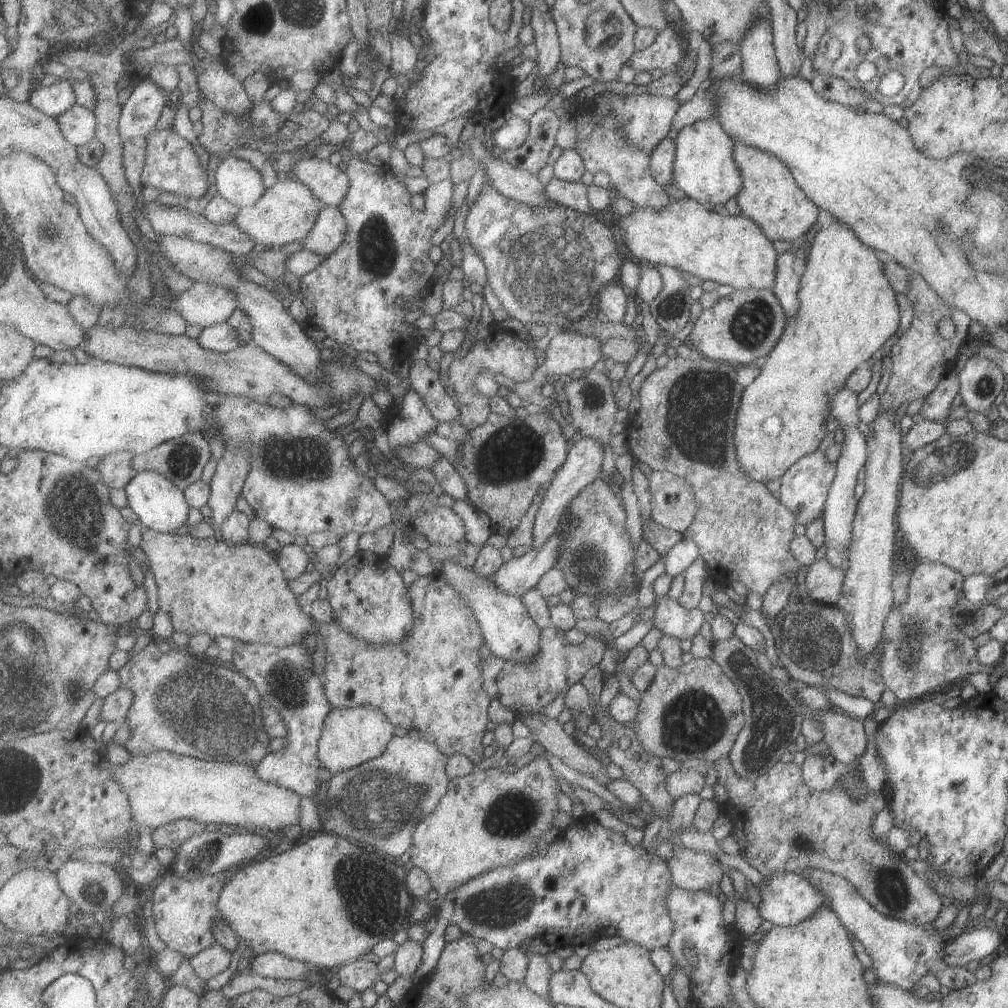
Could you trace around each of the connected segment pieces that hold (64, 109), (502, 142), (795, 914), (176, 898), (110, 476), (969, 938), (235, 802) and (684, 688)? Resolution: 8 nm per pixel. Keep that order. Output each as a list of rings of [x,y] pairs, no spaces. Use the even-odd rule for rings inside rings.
[[[58,80],[50,87],[32,90],[30,101],[33,106],[49,116],[60,118],[79,104],[73,81]]]
[[[518,116],[507,117],[506,123],[495,131],[492,144],[503,153],[521,148],[531,136],[531,122]]]
[[[782,872],[770,879],[762,878],[760,889],[762,902],[758,910],[761,918],[780,927],[792,927],[805,922],[829,902],[802,874]]]
[[[241,863],[221,874],[196,881],[184,881],[171,871],[160,874],[154,882],[156,885],[153,895],[154,916],[157,933],[168,948],[180,952],[188,959],[193,959],[219,942],[214,936],[216,920],[229,923],[221,910],[222,894],[246,864],[250,863]]]
[[[134,452],[115,453],[101,460],[98,470],[112,489],[126,489],[139,473],[134,469]]]
[[[982,927],[980,930],[964,931],[945,947],[943,959],[947,965],[966,967],[969,962],[986,962],[1002,943],[998,928]]]
[[[158,750],[153,753],[134,753],[133,758],[122,765],[114,762],[113,776],[130,798],[133,820],[138,825],[149,825],[154,830],[179,819],[218,823],[230,830],[238,826],[252,829],[260,827],[268,830],[271,836],[287,827],[300,825],[302,796],[287,787],[261,780],[257,766],[247,763],[204,761],[189,755]]]
[[[712,657],[693,658],[688,664],[683,663],[676,669],[660,665],[651,688],[641,695],[636,725],[633,728],[639,742],[648,753],[658,758],[667,757],[679,764],[693,759],[712,763],[720,758],[729,757],[745,724],[742,696]]]

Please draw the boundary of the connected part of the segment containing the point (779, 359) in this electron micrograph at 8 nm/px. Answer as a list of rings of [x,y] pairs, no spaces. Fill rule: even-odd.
[[[838,220],[816,234],[798,295],[800,309],[797,316],[788,318],[780,341],[767,357],[766,366],[758,370],[758,376],[743,391],[736,418],[737,458],[741,470],[757,482],[781,479],[792,464],[818,450],[820,442],[828,434],[826,420],[830,415],[831,398],[845,387],[854,370],[866,365],[881,352],[884,343],[898,331],[900,325],[897,293],[886,278],[878,252],[863,244],[850,226]],[[768,416],[780,416],[784,420],[784,430],[778,436],[768,436],[764,432],[762,422]]]

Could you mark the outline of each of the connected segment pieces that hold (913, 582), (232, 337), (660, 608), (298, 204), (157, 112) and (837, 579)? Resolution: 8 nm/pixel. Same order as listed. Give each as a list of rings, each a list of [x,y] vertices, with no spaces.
[[[917,560],[913,565],[911,578],[908,582],[907,602],[898,607],[894,605],[890,615],[886,618],[883,640],[879,647],[882,677],[886,689],[892,691],[896,695],[897,701],[903,703],[917,698],[925,698],[934,693],[934,688],[954,683],[961,676],[973,673],[992,675],[1001,665],[1001,662],[993,666],[982,665],[977,658],[973,639],[967,638],[960,632],[951,618],[952,606],[960,601],[966,604],[962,597],[964,576],[951,570],[948,566],[931,561]]]
[[[229,321],[219,323],[214,327],[203,329],[199,336],[200,343],[209,350],[220,353],[230,353],[242,349],[247,341],[246,334],[240,334]]]
[[[667,594],[656,597],[654,631],[676,638],[678,641],[693,639],[700,633],[705,623],[704,613],[697,607],[687,610],[677,600],[667,598]]]
[[[286,179],[267,190],[267,194],[258,205],[243,208],[236,222],[256,243],[275,249],[288,248],[294,242],[306,243],[324,210],[324,204],[310,186],[300,180]]]
[[[152,79],[136,86],[125,104],[120,124],[120,135],[124,140],[146,138],[162,120],[164,107],[171,106],[168,94]]]
[[[826,558],[815,561],[809,567],[806,587],[811,598],[822,605],[837,605],[842,597],[844,569],[830,565]]]

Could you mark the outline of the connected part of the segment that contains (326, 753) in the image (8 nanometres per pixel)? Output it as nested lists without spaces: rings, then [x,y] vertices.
[[[373,705],[334,708],[321,739],[321,763],[332,774],[344,773],[382,757],[396,737],[396,726],[388,714]]]

